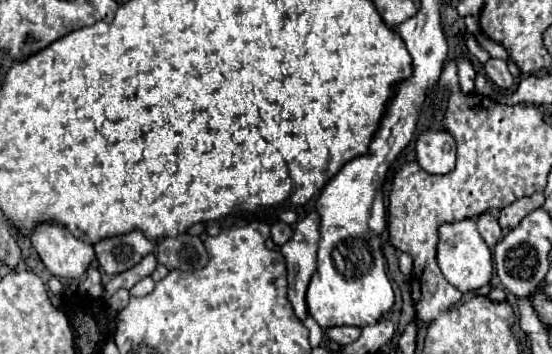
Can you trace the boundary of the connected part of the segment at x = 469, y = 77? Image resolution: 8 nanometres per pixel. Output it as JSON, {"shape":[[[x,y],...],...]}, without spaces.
{"shape":[[[459,60],[459,84],[461,92],[465,94],[475,94],[475,70],[469,60]]]}

